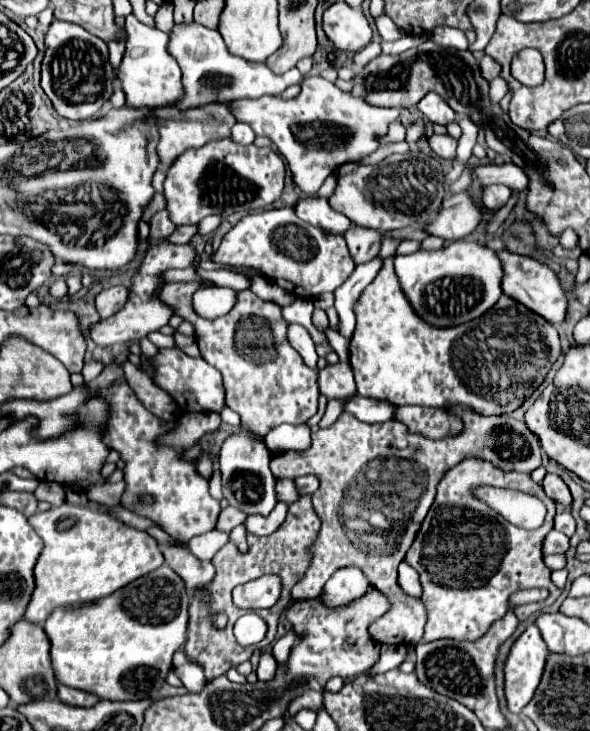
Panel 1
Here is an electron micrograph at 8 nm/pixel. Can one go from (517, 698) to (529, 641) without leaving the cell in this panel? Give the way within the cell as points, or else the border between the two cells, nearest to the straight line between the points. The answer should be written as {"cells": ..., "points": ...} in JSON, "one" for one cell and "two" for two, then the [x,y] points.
{"cells":"one","points":[[531,673]]}

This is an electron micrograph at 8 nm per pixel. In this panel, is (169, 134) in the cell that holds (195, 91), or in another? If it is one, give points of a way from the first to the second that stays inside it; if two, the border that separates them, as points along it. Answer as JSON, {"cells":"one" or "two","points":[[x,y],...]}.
{"cells":"two","points":[[177,105],[180,109],[189,109],[192,107],[199,107],[200,105],[205,105],[206,103],[211,102],[227,102]]}

